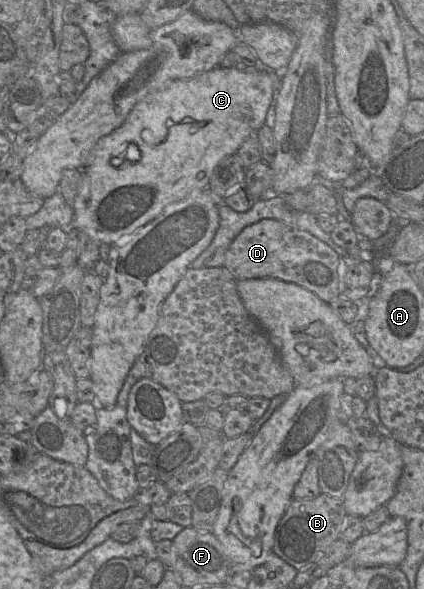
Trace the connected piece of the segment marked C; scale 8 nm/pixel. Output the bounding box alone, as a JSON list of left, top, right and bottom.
[72,67,281,245]

